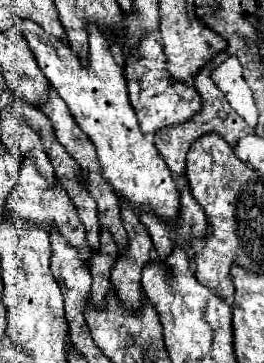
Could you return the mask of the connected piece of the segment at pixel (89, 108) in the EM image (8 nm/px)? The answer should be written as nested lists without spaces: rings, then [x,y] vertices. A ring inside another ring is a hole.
[[[22,18],[20,22],[16,22],[16,28],[28,40],[42,74],[58,90],[60,98],[68,104],[78,126],[94,142],[98,160],[102,164],[102,176],[112,184],[116,194],[130,200],[136,212],[140,208],[150,208],[158,216],[162,216],[162,220],[172,222],[178,214],[180,194],[172,180],[170,168],[154,146],[154,140],[150,140],[150,136],[144,134],[138,126],[136,112],[128,102],[124,70],[116,64],[110,52],[110,40],[104,38],[96,24],[88,22],[88,64],[82,64],[80,56],[72,52],[68,42],[48,36],[32,20]]]

